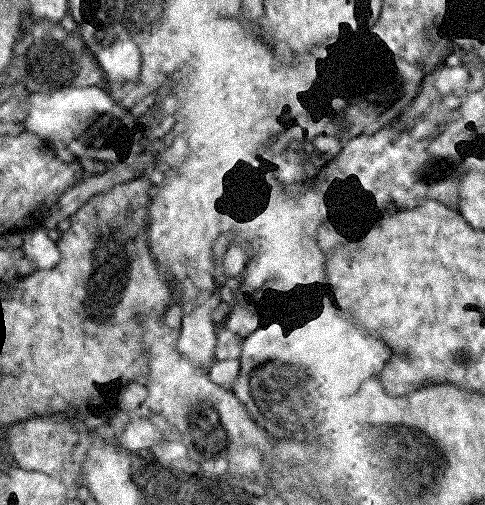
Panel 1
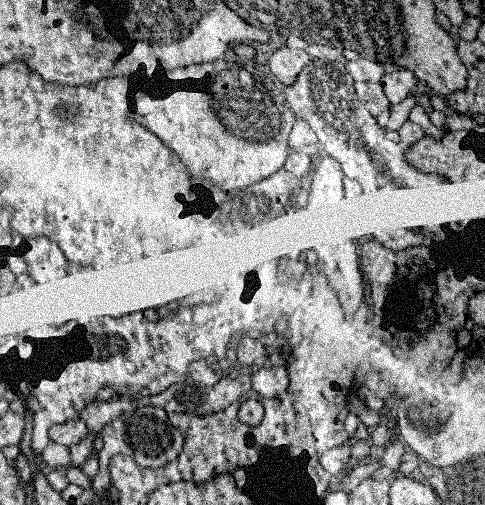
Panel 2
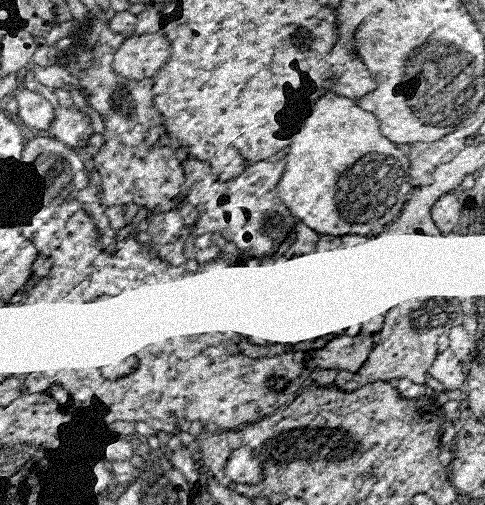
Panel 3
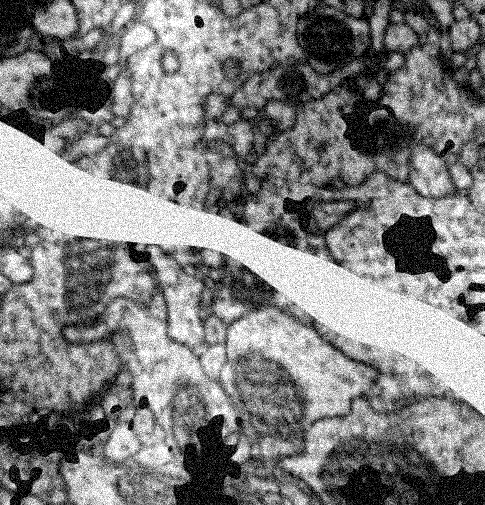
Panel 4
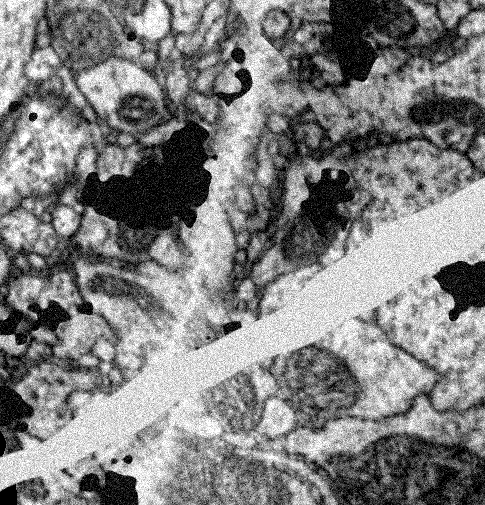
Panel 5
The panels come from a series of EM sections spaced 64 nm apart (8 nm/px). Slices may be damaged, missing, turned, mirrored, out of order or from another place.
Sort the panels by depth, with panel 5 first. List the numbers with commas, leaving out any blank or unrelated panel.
5, 2, 4, 1, 3

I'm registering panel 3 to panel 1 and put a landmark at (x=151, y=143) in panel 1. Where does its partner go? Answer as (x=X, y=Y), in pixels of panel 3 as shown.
(x=162, y=440)

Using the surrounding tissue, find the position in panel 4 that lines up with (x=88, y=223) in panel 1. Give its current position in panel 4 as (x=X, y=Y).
(x=56, y=239)

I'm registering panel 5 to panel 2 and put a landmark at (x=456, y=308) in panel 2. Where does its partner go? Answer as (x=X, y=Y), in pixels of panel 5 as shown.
(x=91, y=222)

